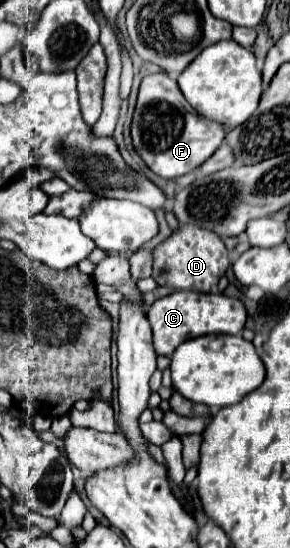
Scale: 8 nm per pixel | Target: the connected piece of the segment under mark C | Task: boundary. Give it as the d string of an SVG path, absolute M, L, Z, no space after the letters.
M174 291L158 299L148 309L148 321L154 333L154 349L158 355L170 357L174 349L186 339L202 337L208 333L240 335L246 323L246 307L240 299L224 293L198 293L198 291Z

